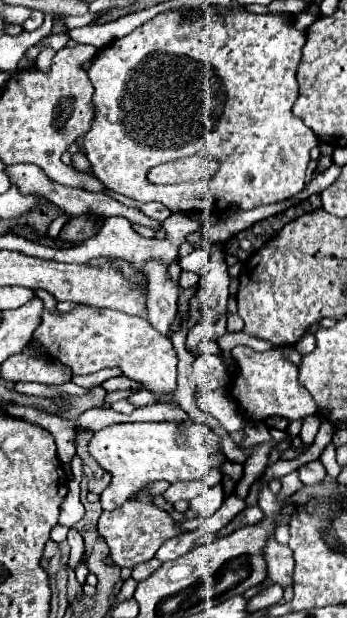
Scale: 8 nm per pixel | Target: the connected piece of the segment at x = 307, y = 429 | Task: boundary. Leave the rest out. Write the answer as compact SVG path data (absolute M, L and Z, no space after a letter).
M308 415L304 421L302 421L302 431L300 431L300 437L302 437L302 443L306 443L308 447L312 445L316 433L320 429L320 417L316 415Z

